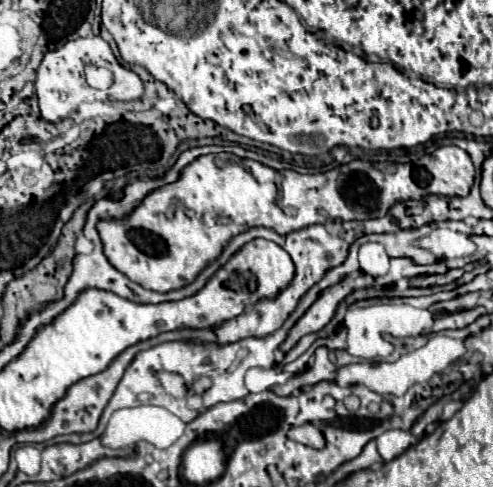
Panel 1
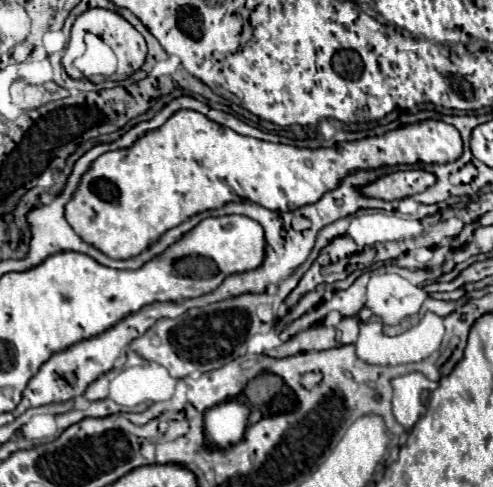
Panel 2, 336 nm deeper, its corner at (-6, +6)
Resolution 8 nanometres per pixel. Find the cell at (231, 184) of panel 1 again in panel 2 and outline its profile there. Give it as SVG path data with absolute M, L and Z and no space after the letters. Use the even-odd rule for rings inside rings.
M190 109L176 111L164 125L146 135L138 137L132 147L116 149L100 155L90 169L82 175L78 189L72 199L64 205L64 217L74 233L106 253L112 259L128 259L142 253L160 233L168 231L172 225L180 225L188 217L218 209L228 201L254 201L272 211L292 211L308 203L316 203L328 189L334 189L344 175L356 169L376 169L382 165L402 165L402 163L448 163L460 157L462 139L456 127L426 119L416 121L376 137L364 137L360 141L344 141L334 147L320 149L300 149L284 143L260 141L254 137L244 137L228 127L210 121L206 115Z

